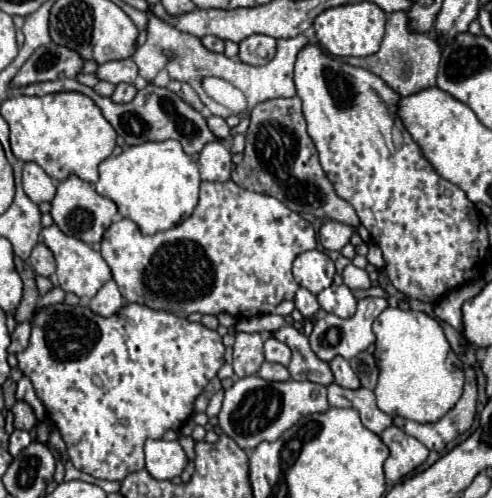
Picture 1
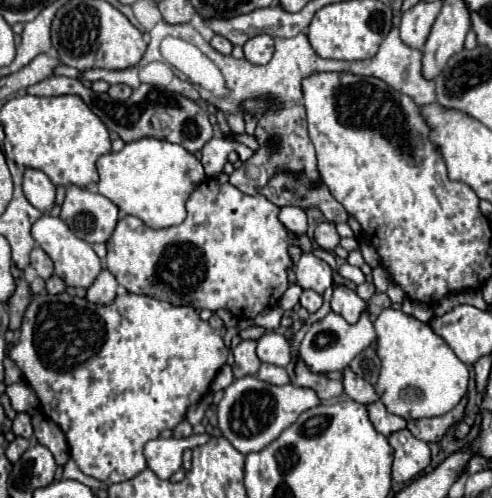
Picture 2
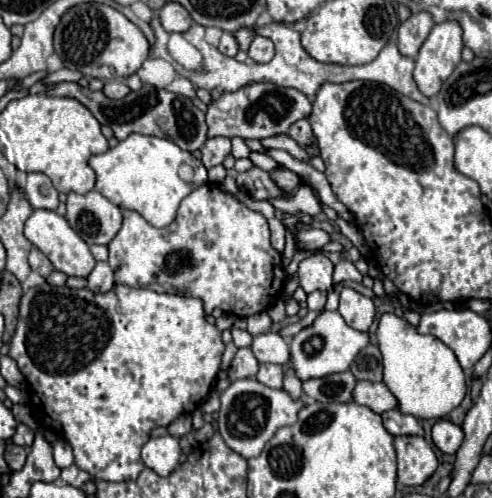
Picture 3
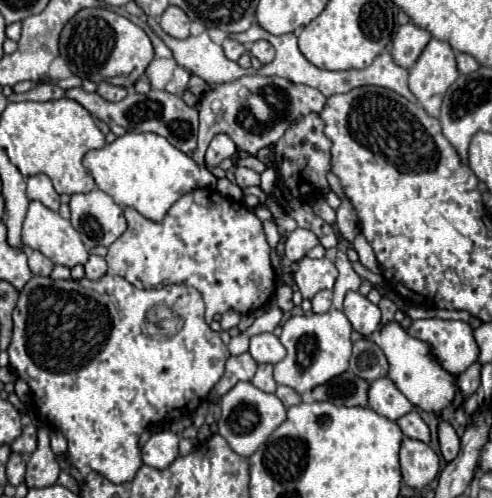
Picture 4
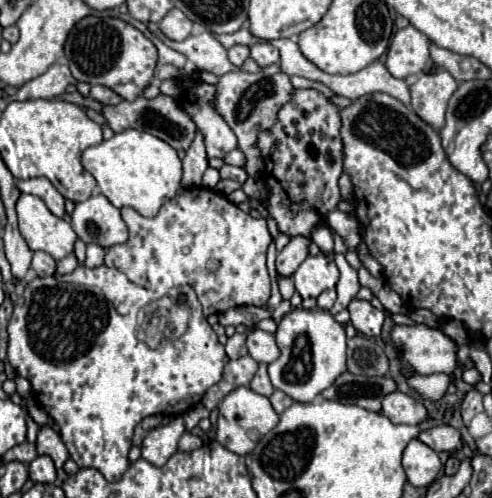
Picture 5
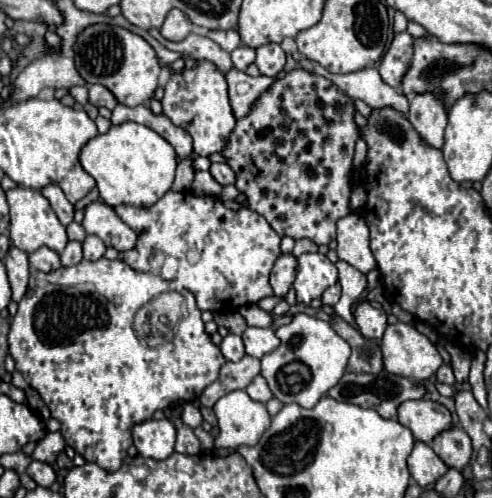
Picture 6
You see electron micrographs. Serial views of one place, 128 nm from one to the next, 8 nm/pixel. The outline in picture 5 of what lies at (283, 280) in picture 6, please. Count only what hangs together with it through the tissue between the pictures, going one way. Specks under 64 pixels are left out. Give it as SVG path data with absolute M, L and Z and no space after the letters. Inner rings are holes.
M304 236L290 238L288 246L280 250L276 256L276 274L290 278L292 272L296 272L296 268L308 256L308 244L310 244L310 238L304 238Z

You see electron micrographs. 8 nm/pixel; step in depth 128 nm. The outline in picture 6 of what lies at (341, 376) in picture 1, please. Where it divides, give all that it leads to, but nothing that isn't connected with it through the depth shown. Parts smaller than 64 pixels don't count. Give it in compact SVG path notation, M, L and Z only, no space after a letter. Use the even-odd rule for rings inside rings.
M408 400L398 408L398 422L412 430L414 438L426 444L432 444L432 440L452 428L452 416L450 410L438 402L432 400Z

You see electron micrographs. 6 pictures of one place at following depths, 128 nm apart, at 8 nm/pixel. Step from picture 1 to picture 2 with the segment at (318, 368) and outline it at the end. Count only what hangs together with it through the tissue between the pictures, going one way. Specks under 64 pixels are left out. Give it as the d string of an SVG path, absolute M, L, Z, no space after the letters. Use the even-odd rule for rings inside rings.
M302 360L296 364L296 386L312 388L320 400L340 398L344 394L344 374L328 372L328 374L312 374Z

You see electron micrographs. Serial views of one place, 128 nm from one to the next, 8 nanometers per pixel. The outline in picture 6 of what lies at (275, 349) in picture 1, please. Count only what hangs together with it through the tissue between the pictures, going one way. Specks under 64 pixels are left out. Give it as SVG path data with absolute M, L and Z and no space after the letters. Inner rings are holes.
M248 326L246 332L242 334L242 340L246 346L246 354L254 358L262 358L280 344L272 328L256 328L256 326Z

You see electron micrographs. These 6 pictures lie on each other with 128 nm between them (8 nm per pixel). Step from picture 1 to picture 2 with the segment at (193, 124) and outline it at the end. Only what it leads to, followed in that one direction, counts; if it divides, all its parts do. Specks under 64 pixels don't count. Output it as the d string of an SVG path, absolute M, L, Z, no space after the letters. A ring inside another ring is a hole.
M50 76L44 78L42 82L36 82L28 88L28 94L34 96L62 96L62 94L76 94L80 96L90 110L106 124L108 130L114 130L124 142L134 142L146 136L152 138L162 138L168 142L176 142L188 152L198 152L202 146L214 136L214 126L208 120L208 114L192 100L188 100L182 94L174 94L168 90L162 90L158 86L148 86L140 84L132 96L126 102L112 100L108 94L98 94L90 88L86 88L80 80L76 78L66 78L66 76Z

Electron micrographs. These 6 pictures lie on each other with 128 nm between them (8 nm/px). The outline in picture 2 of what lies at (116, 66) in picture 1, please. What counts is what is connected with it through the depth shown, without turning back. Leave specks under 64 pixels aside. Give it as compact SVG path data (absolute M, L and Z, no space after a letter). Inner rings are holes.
M126 68L126 70L86 70L80 74L80 80L104 80L108 84L126 84L130 88L138 88L140 80L138 80L138 70L136 68Z

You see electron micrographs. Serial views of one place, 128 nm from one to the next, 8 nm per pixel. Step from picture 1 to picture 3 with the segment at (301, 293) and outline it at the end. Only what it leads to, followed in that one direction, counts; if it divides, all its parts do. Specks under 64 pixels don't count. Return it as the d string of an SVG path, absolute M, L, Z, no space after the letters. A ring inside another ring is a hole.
M312 292L308 294L308 308L314 310L314 312L322 312L324 310L324 304L326 304L326 292Z

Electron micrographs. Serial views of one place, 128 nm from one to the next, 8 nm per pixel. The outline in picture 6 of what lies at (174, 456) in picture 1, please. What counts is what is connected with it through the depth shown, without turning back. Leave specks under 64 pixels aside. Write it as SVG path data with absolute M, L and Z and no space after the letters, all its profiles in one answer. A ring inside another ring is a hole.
M150 418L132 426L132 438L134 438L136 450L144 458L164 460L174 452L176 428L166 418L162 420Z

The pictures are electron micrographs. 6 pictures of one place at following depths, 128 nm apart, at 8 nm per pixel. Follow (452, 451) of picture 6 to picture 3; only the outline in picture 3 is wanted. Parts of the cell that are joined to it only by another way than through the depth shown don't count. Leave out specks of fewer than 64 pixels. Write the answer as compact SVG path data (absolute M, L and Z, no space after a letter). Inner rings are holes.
M388 410L382 414L384 426L392 436L422 436L424 428L418 418L402 414L400 410Z

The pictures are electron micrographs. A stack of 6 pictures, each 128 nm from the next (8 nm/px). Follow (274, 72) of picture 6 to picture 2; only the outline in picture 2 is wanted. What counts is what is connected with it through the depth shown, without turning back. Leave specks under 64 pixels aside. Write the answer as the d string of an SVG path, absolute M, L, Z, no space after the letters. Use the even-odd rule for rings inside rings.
M258 34L244 44L244 56L252 64L268 64L274 56L274 38L268 34Z

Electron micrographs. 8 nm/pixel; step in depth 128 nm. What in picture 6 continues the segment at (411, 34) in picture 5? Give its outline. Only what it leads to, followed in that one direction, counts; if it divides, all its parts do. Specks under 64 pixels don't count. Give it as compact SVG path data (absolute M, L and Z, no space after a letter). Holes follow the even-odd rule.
M400 32L394 36L388 52L384 54L378 66L378 72L388 86L392 88L400 86L400 80L412 60L412 44L414 44L414 38L408 32Z

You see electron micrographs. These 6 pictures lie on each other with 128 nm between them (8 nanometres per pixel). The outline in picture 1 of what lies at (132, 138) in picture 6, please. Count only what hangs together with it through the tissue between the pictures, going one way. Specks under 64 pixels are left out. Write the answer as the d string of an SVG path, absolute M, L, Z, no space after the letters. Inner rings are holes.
M176 140L128 146L120 156L110 156L100 164L100 180L96 182L96 192L114 200L118 212L134 220L142 234L168 230L188 218L198 204L198 188L198 164Z

